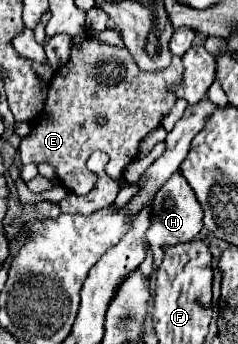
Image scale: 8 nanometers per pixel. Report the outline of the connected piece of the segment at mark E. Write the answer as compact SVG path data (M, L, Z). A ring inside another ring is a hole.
M105 29L97 35L87 33L81 43L71 43L69 61L55 71L43 111L31 121L31 133L21 139L21 163L49 163L69 191L85 195L97 181L97 175L85 163L93 151L105 151L109 155L109 177L123 179L125 167L137 157L139 141L159 127L161 119L173 107L175 95L171 95L171 87L179 79L183 79L181 57L173 56L167 71L139 71L123 47L117 29ZM89 55L95 59L111 59L111 63L89 65Z

